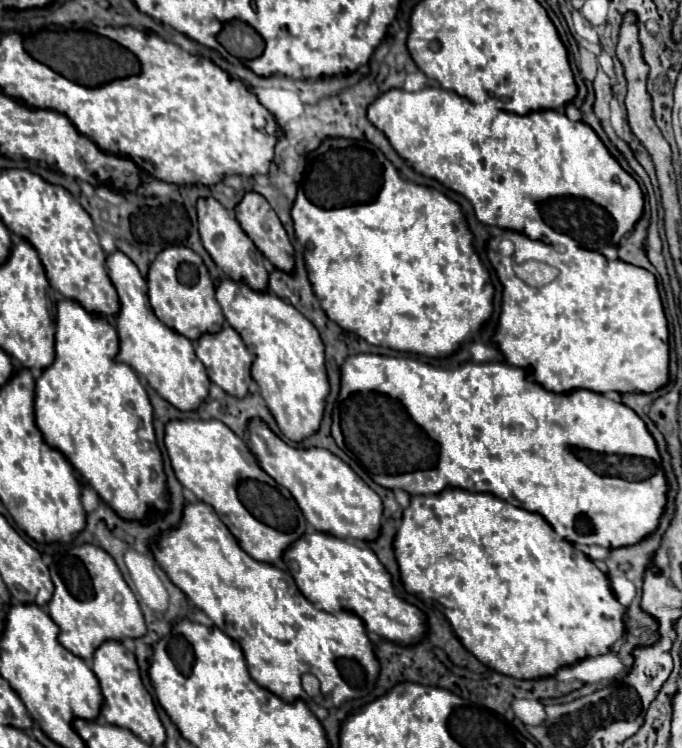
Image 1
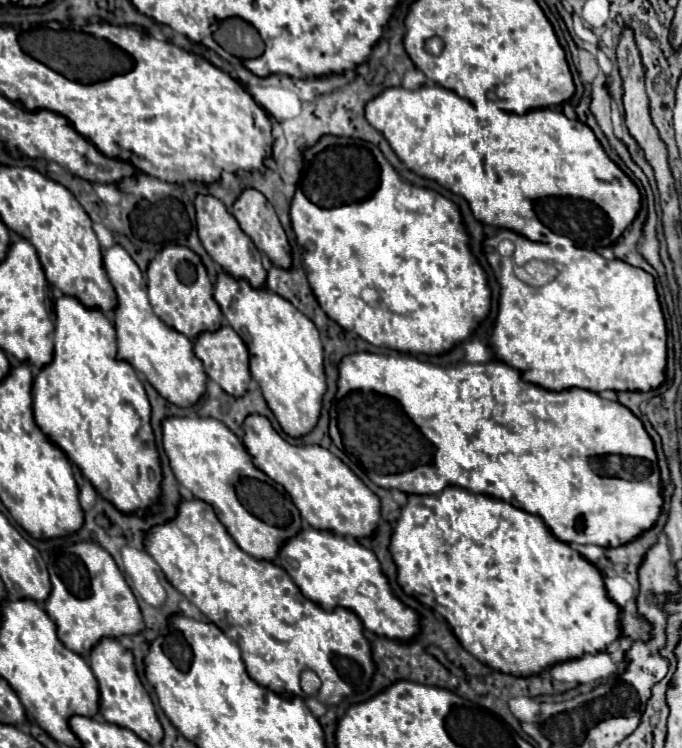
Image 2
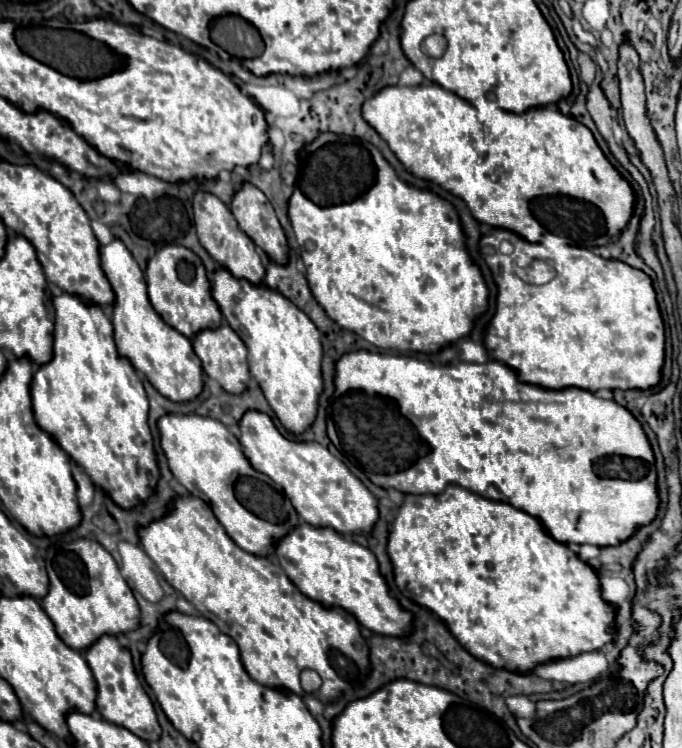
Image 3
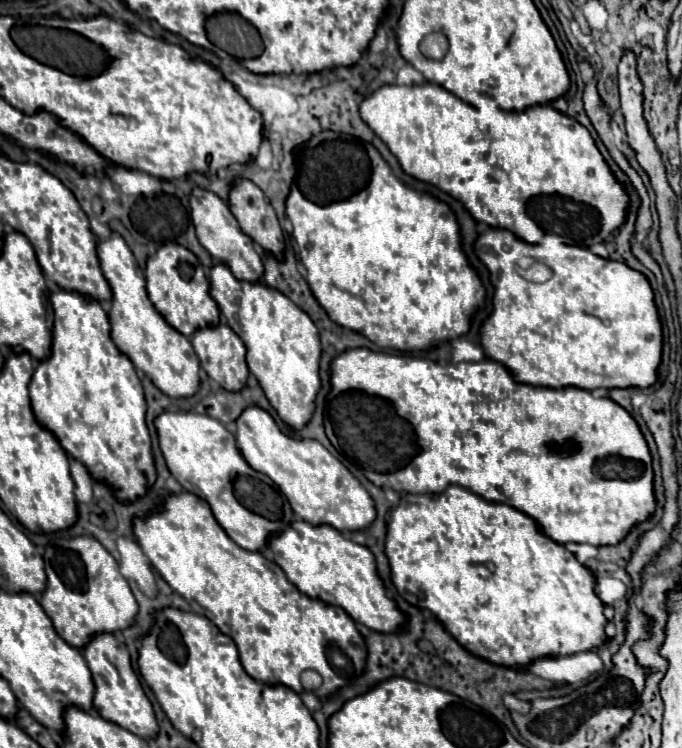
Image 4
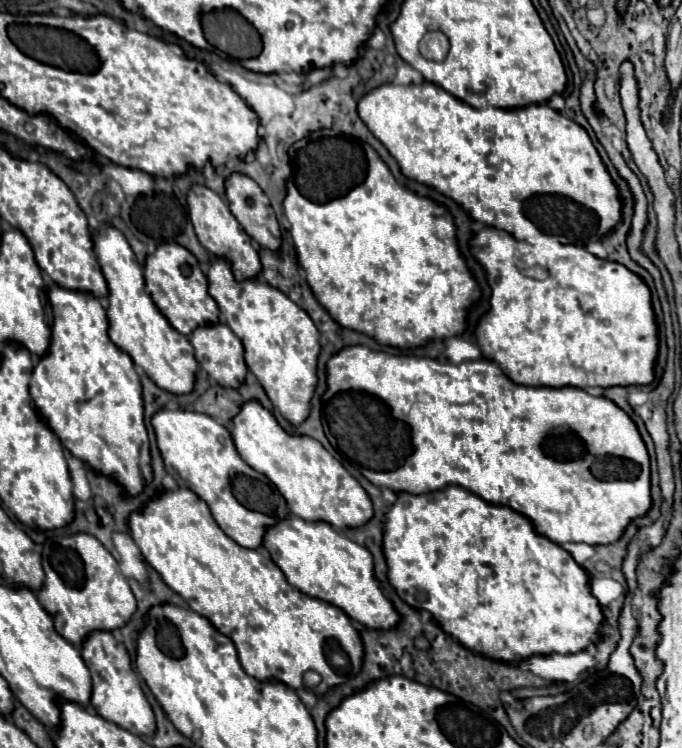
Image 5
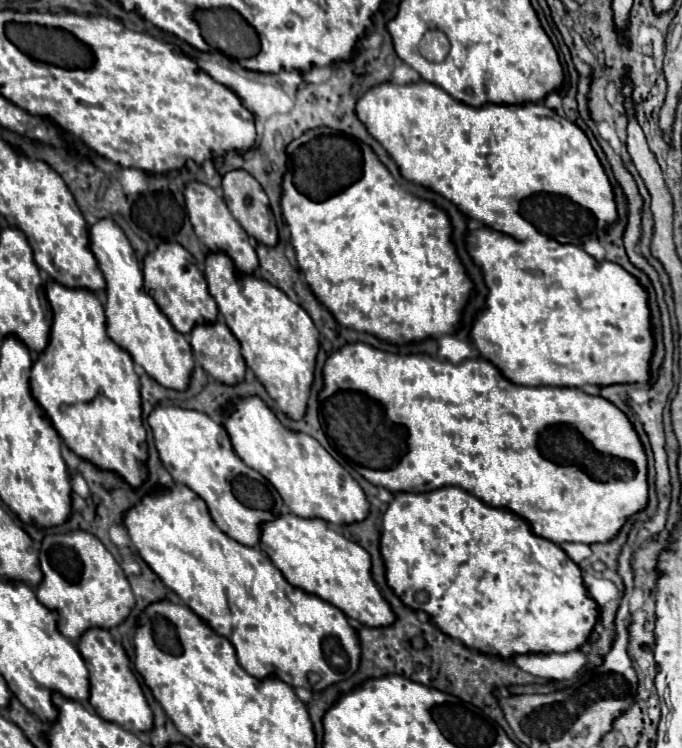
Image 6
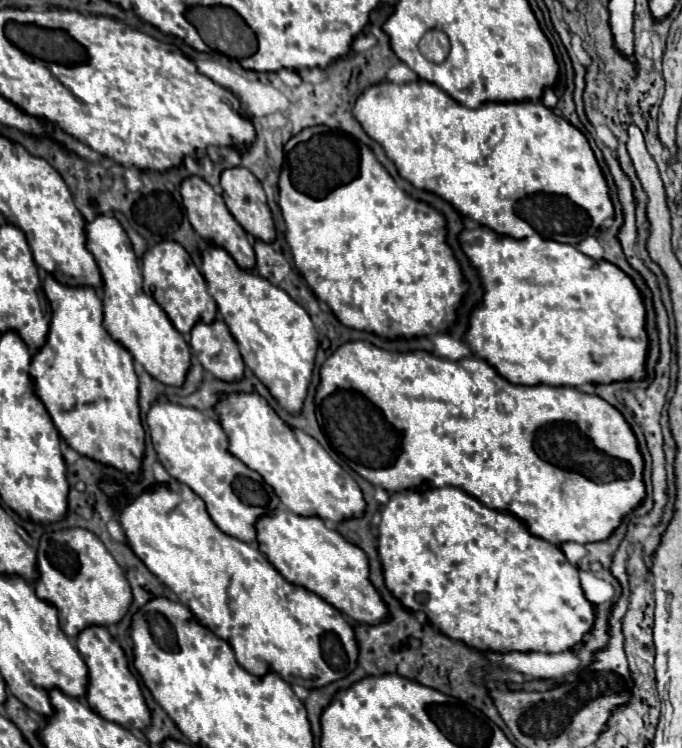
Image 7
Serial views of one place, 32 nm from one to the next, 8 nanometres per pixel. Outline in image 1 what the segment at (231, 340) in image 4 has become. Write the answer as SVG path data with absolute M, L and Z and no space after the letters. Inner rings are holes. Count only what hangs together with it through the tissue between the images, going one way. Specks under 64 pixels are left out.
M226 326L218 334L204 334L200 340L196 340L196 356L202 360L210 380L218 384L224 392L236 398L244 398L248 394L248 386L252 382L252 376L250 376L252 356L234 328Z

